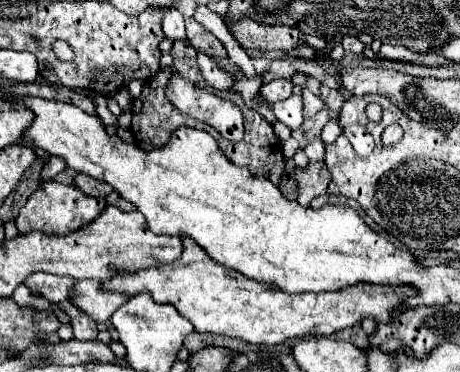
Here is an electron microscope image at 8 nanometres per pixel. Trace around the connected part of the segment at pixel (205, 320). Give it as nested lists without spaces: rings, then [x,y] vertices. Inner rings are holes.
[[[183,237],[183,255],[175,259],[173,263],[161,265],[161,267],[151,267],[151,269],[141,269],[137,273],[119,273],[111,281],[105,283],[109,291],[121,291],[129,295],[139,295],[139,293],[149,293],[157,303],[169,303],[177,307],[177,311],[187,317],[193,325],[195,331],[209,331],[209,333],[221,333],[229,335],[247,343],[255,345],[279,345],[287,339],[301,339],[301,337],[327,337],[333,335],[335,331],[343,331],[347,327],[359,325],[363,319],[373,319],[377,325],[379,323],[391,323],[395,321],[395,315],[405,311],[405,299],[413,297],[417,291],[411,285],[353,285],[341,291],[327,291],[327,293],[287,293],[271,287],[269,283],[259,283],[255,279],[247,279],[239,271],[225,269],[223,265],[215,263],[193,239]]]

